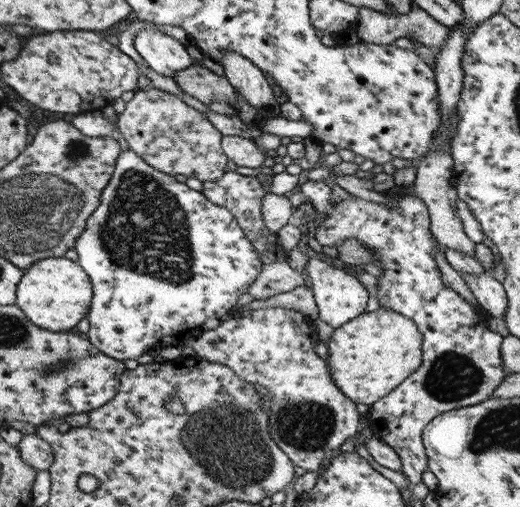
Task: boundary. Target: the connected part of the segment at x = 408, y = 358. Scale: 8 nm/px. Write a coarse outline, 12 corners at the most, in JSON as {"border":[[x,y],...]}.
{"border":[[387,308],[334,328],[326,366],[370,406],[421,363],[419,330]]}

